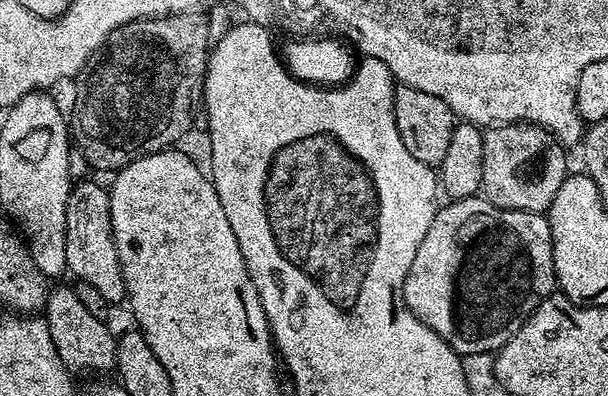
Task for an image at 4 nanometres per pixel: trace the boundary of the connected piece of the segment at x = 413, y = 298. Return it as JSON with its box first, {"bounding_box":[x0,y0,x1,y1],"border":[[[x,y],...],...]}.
{"bounding_box":[404,195,557,354],"border":[[[483,195],[452,200],[436,213],[404,283],[406,306],[434,334],[444,339],[453,350],[466,354],[495,353],[528,321],[528,315],[553,295],[557,287],[552,239],[548,218],[542,212],[523,212],[499,208]]]}

